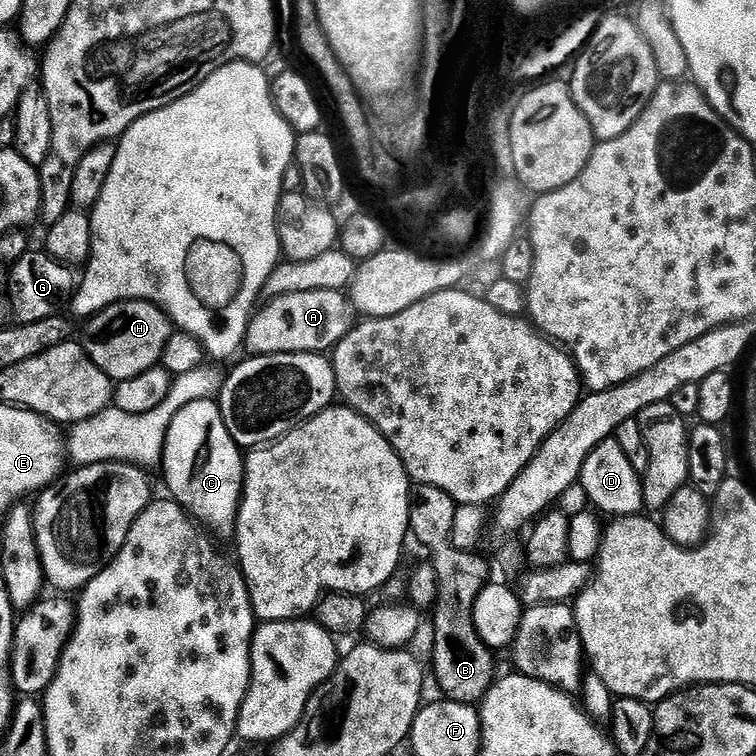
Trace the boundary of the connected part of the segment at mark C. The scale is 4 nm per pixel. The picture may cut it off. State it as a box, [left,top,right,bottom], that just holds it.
[162,399,244,539]

